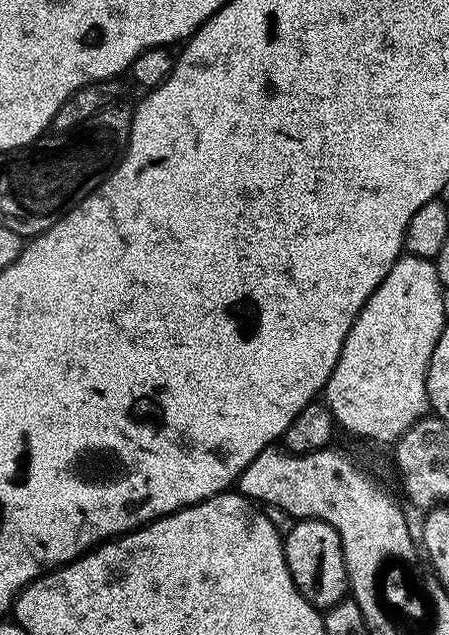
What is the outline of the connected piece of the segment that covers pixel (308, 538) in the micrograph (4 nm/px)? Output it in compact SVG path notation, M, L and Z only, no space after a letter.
M296 519L291 529L283 536L283 554L293 582L316 608L320 610L332 608L348 595L341 538L325 521Z

